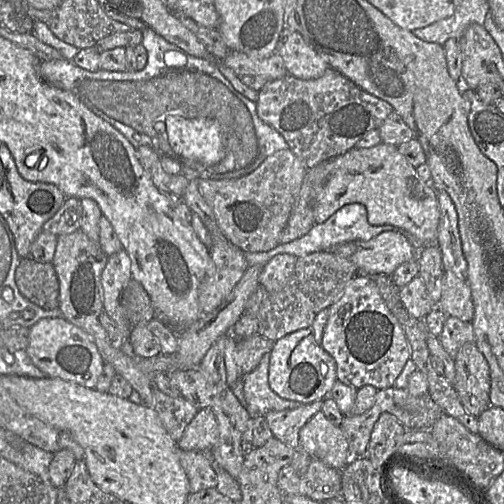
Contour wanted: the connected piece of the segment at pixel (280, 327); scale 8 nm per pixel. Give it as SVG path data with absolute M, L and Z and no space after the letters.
M319 251L298 257L286 285L276 292L258 285L246 303L245 312L256 316L257 334L274 342L299 329L310 328L316 315L328 309L357 274L358 270L351 261L332 251Z

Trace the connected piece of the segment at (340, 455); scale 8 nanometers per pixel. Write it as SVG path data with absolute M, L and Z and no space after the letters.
M317 412L300 430L299 444L311 458L342 471L352 458L346 436L339 426Z

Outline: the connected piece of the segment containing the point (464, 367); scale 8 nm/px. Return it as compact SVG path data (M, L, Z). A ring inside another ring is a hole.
M465 343L454 358L453 387L467 413L478 417L491 406L490 371L487 360L474 343Z

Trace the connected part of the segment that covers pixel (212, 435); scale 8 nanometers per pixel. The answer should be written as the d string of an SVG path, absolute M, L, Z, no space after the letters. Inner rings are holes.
M200 408L176 442L182 450L212 451L218 442L219 431L211 408Z

